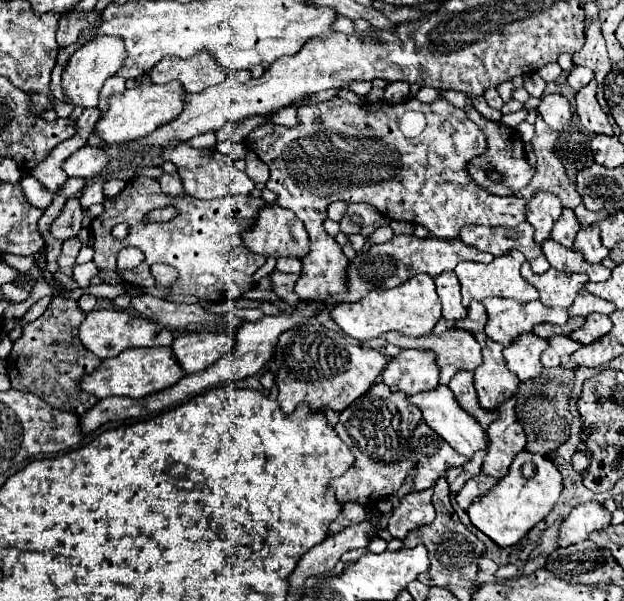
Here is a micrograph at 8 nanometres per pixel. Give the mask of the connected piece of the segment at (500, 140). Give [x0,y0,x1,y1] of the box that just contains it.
[465,107,535,195]

